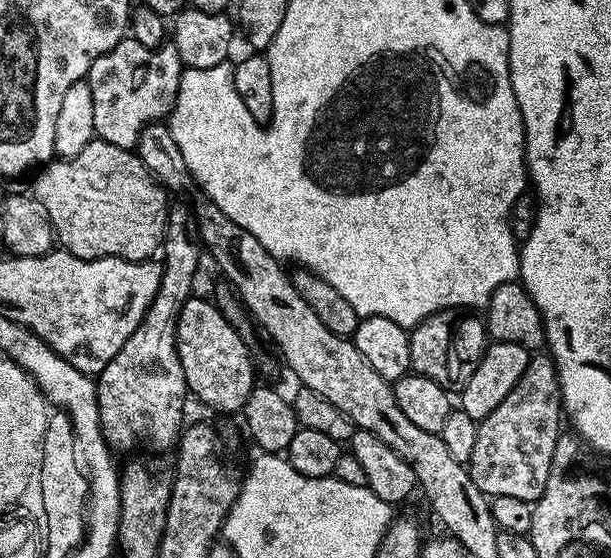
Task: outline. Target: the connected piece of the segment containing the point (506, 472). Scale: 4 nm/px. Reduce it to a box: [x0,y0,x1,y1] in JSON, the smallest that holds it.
[467,352,563,503]

